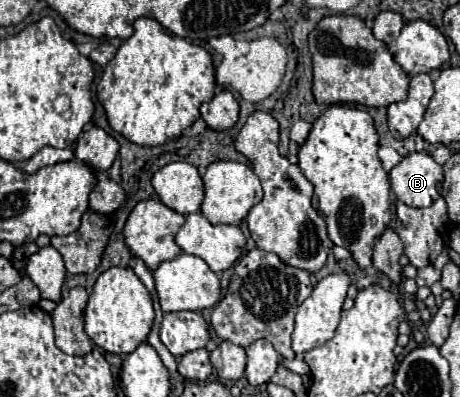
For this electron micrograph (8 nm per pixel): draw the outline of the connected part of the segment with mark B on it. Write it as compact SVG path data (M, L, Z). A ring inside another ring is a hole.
M412 152L402 158L388 174L396 198L408 206L430 206L440 198L444 172L442 166L426 152Z

